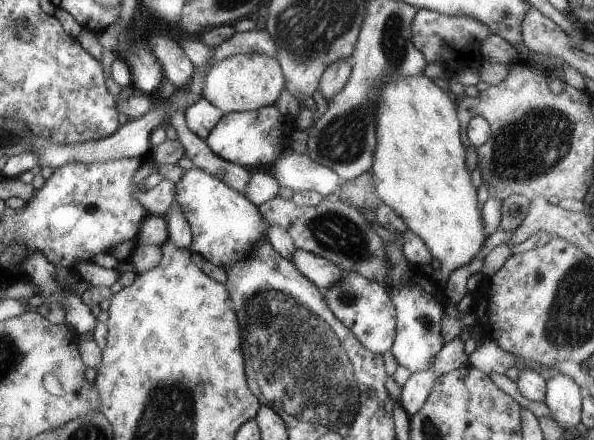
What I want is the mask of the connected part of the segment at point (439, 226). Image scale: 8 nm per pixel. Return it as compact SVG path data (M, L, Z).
M408 75L384 83L380 90L374 164L370 172L375 176L375 193L404 220L408 229L418 235L438 259L442 270L454 272L468 265L486 241L482 207L477 201L477 190L470 184L466 170L466 150L460 134L462 123L456 116L456 106L446 92L442 92L425 75Z

